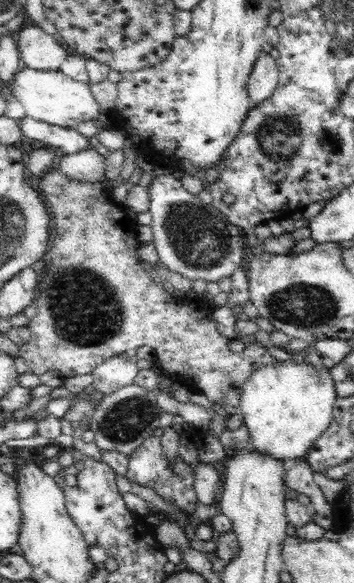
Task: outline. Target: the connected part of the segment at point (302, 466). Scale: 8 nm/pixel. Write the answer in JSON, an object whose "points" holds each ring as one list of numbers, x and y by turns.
{"points":[[291,459,286,462,283,474,284,484,287,488,305,495,311,500,311,508,317,515,330,517,334,511,332,505,323,498,321,488,313,480,313,468,304,459]]}

